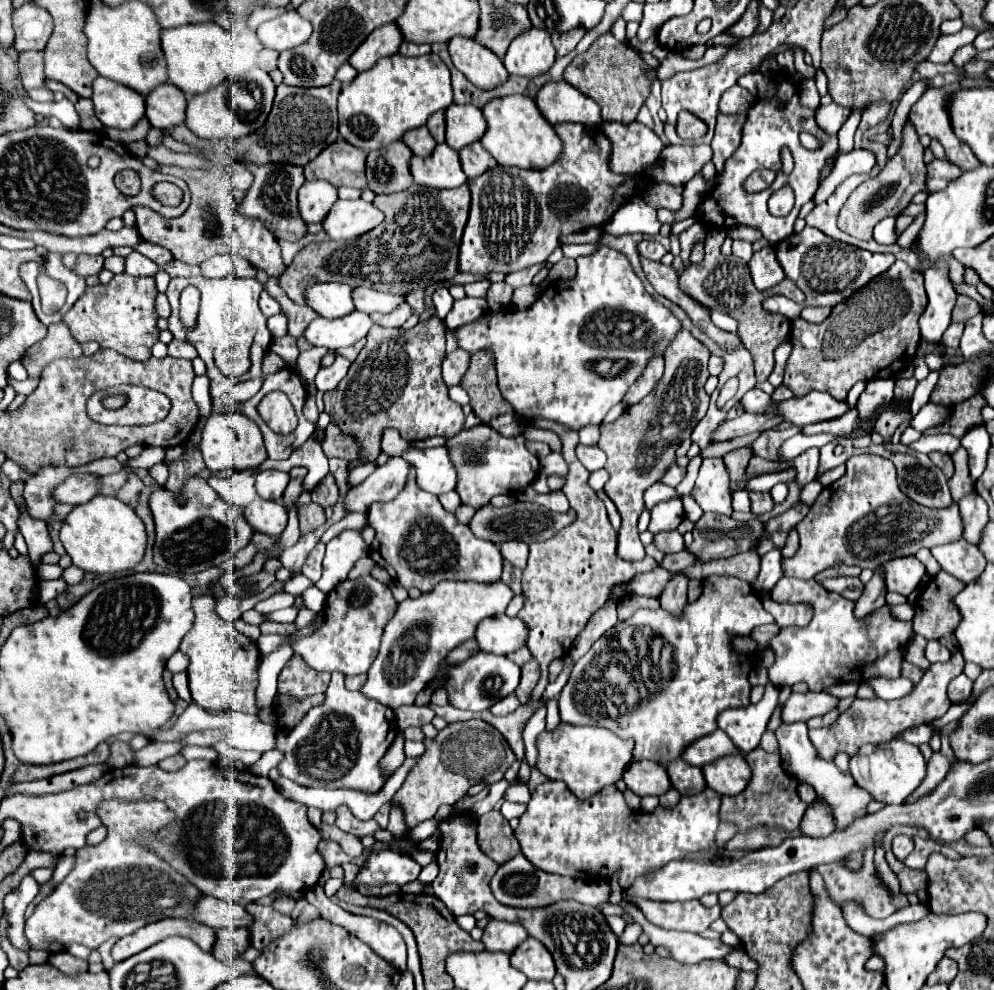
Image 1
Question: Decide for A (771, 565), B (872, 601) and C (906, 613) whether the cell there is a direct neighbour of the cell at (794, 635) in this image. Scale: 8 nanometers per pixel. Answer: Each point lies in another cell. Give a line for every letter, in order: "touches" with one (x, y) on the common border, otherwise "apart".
A: touches (776, 583)
B: touches (866, 617)
C: touches (896, 617)

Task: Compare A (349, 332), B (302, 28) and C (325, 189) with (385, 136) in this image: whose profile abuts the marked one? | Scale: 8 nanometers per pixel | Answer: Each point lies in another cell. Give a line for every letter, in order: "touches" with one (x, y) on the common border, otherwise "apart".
A: apart
B: apart
C: apart

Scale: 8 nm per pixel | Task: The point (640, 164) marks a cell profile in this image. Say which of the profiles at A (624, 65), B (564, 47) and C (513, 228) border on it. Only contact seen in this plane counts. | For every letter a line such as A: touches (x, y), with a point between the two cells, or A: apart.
A: touches (619, 121)
B: apart
C: touches (609, 157)

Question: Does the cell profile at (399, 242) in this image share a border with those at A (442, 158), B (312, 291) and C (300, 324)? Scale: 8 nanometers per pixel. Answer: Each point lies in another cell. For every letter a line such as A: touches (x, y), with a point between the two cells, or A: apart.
A: touches (439, 188)
B: touches (321, 282)
C: touches (287, 294)

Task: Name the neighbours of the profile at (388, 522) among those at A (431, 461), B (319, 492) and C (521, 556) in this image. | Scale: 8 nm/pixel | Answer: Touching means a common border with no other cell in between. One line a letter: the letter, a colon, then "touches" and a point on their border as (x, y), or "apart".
A: touches (420, 487)
B: apart
C: touches (500, 552)

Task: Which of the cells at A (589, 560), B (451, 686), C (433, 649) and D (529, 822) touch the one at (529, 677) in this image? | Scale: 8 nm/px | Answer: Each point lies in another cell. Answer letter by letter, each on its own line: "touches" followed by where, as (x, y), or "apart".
A: touches (539, 676)
B: touches (519, 679)
C: apart
D: apart

